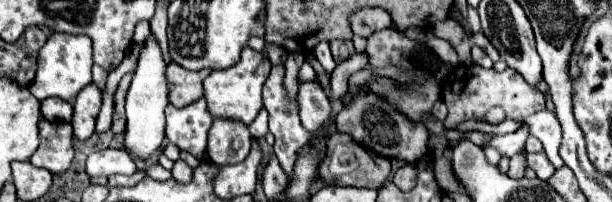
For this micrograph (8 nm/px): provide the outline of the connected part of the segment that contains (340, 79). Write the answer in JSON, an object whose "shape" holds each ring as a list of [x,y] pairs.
{"shape":[[[353,54],[351,58],[343,60],[341,64],[337,64],[337,68],[333,70],[331,74],[331,104],[335,108],[333,114],[337,114],[341,110],[341,98],[347,94],[349,90],[349,84],[347,84],[347,78],[365,68],[365,54]]]}

